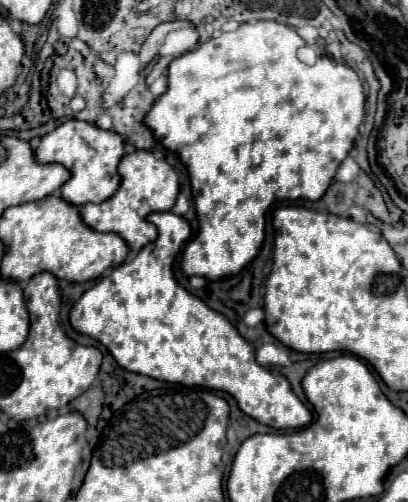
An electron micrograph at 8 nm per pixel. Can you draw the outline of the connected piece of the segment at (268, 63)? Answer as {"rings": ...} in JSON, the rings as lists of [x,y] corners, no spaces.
{"rings":[[[259,21],[259,23],[243,23],[237,31],[227,31],[221,33],[215,39],[209,39],[203,43],[199,49],[189,51],[169,63],[167,69],[167,91],[155,99],[153,107],[145,115],[143,123],[153,131],[155,141],[159,141],[165,149],[175,151],[179,159],[185,163],[191,179],[191,193],[193,193],[193,203],[195,203],[195,213],[199,221],[199,233],[197,239],[190,240],[183,248],[181,255],[181,269],[185,275],[199,275],[207,277],[209,281],[237,275],[261,249],[263,243],[263,233],[265,233],[265,213],[267,209],[277,203],[277,201],[295,201],[295,199],[309,199],[317,201],[327,187],[333,181],[333,175],[339,167],[339,163],[347,157],[347,153],[353,147],[353,139],[357,135],[357,127],[363,121],[363,101],[365,93],[361,87],[361,81],[357,73],[343,65],[333,61],[331,57],[323,55],[319,57],[317,65],[305,65],[297,59],[297,49],[303,45],[303,39],[289,29],[287,25],[275,23],[275,21]]]}

